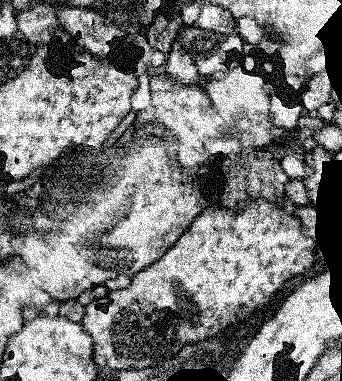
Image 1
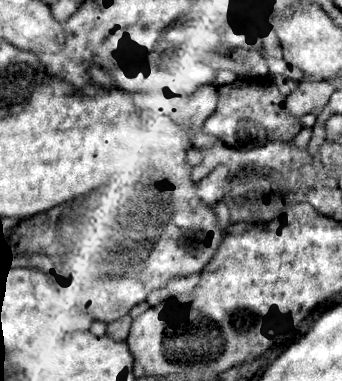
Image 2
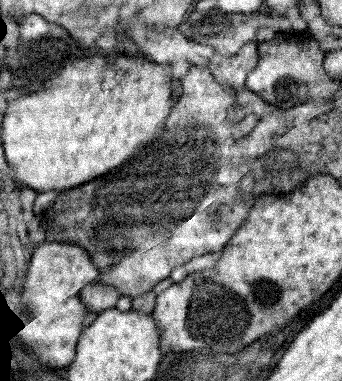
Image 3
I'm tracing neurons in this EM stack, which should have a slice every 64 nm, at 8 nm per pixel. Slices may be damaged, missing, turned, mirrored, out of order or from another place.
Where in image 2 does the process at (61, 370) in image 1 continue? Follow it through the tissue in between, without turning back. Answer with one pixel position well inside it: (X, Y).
(90, 378)

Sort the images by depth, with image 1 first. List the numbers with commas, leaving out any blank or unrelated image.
1, 3, 2

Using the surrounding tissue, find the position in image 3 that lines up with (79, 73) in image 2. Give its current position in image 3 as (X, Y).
(112, 48)

